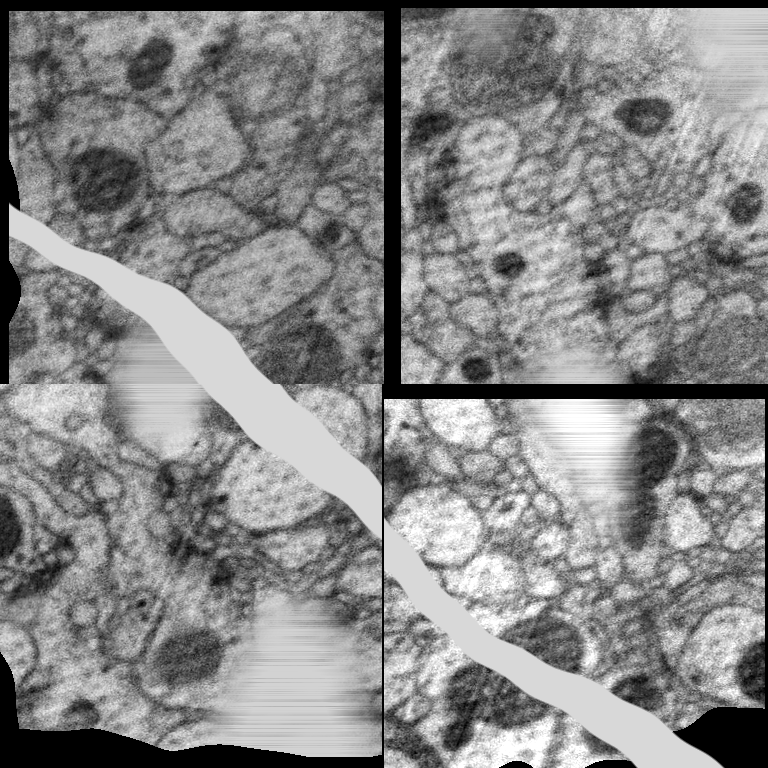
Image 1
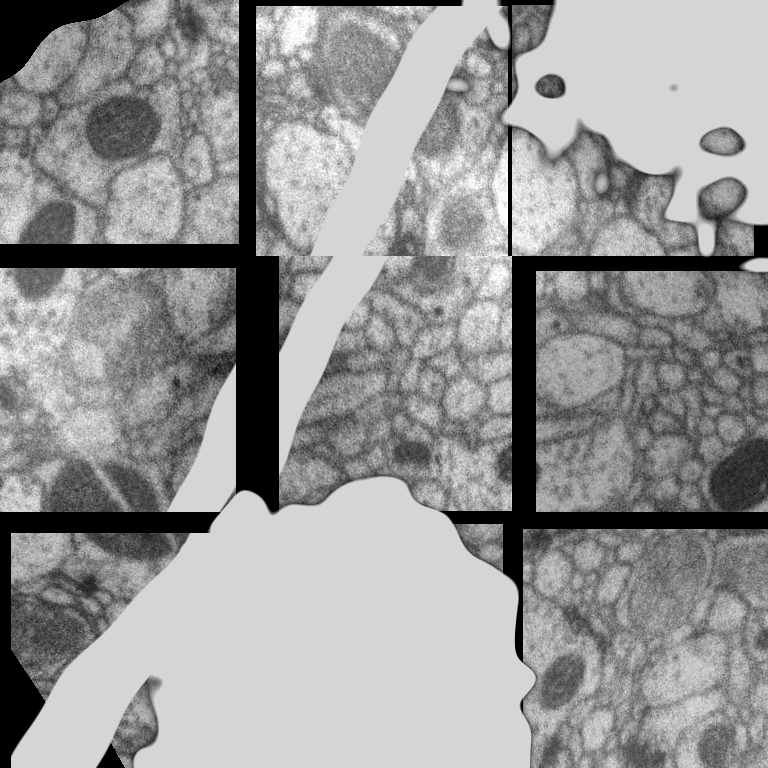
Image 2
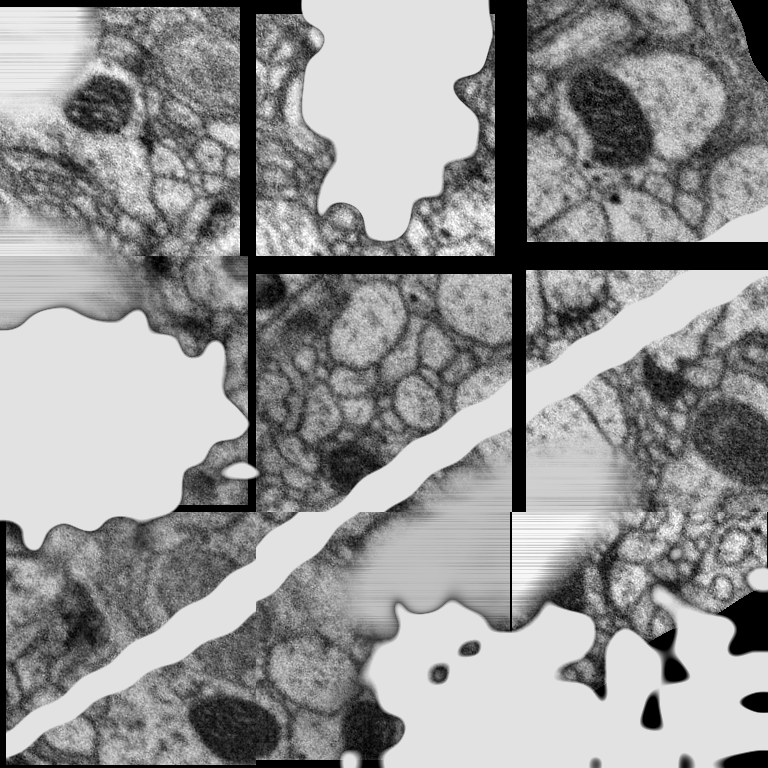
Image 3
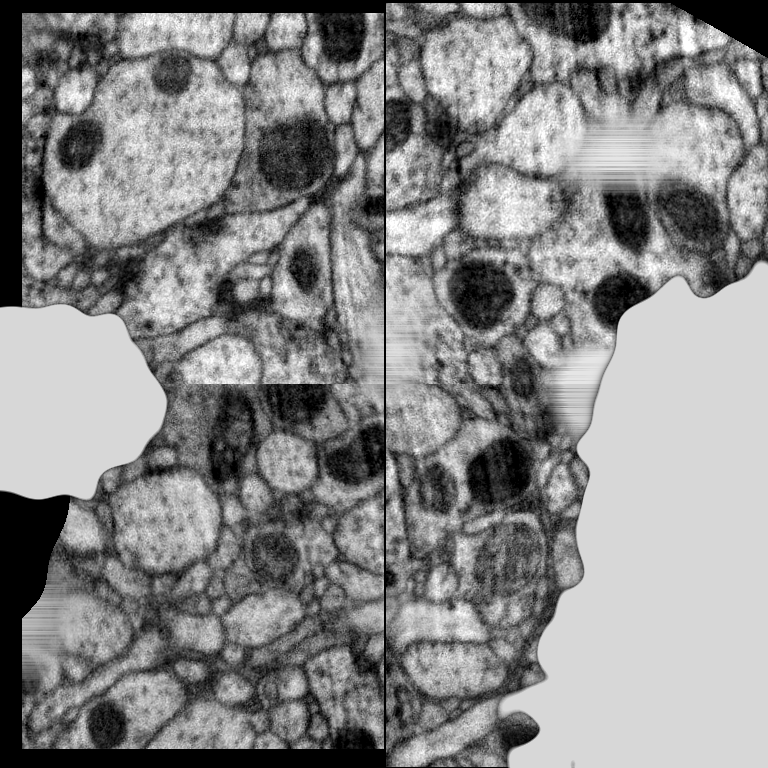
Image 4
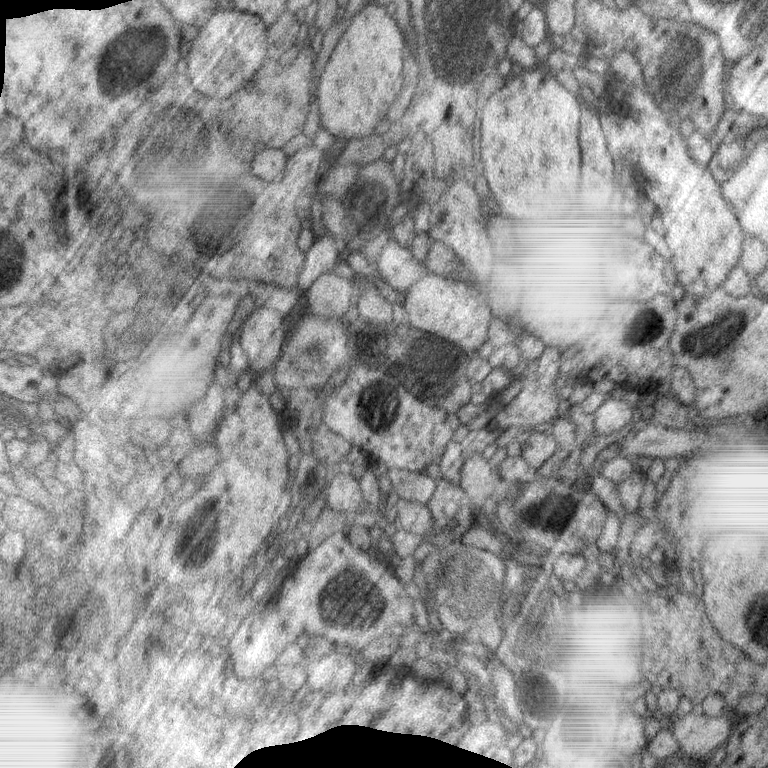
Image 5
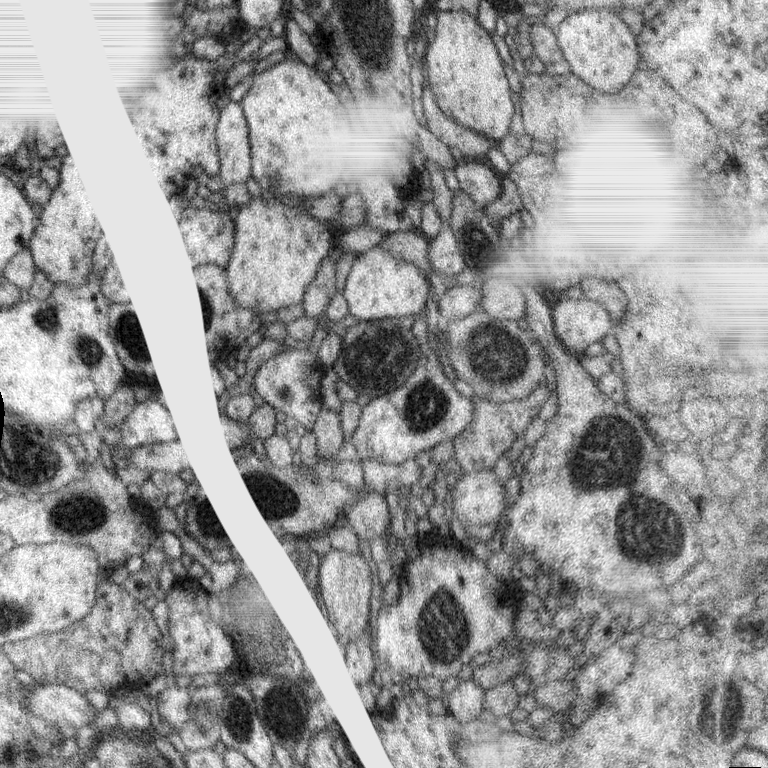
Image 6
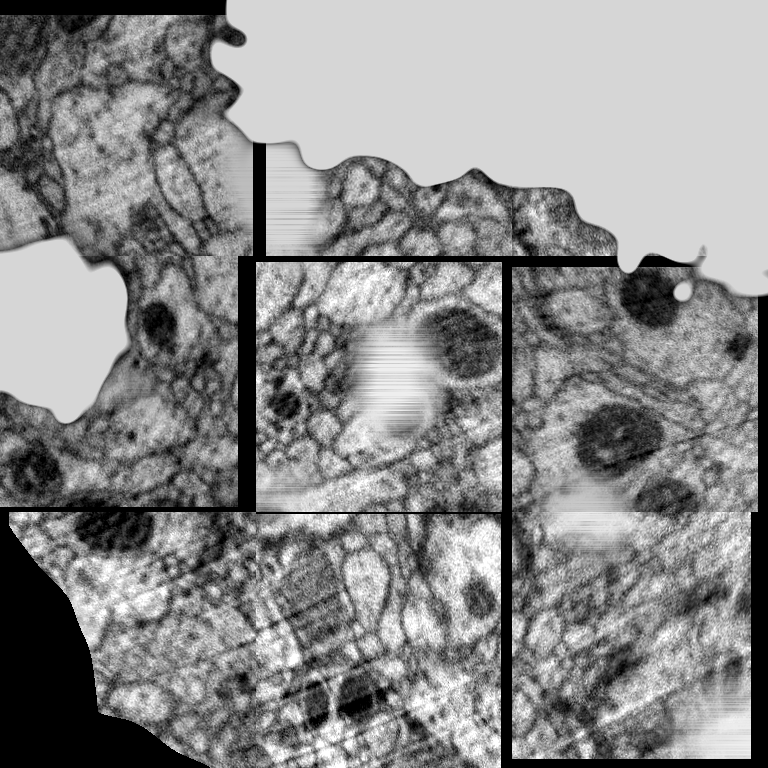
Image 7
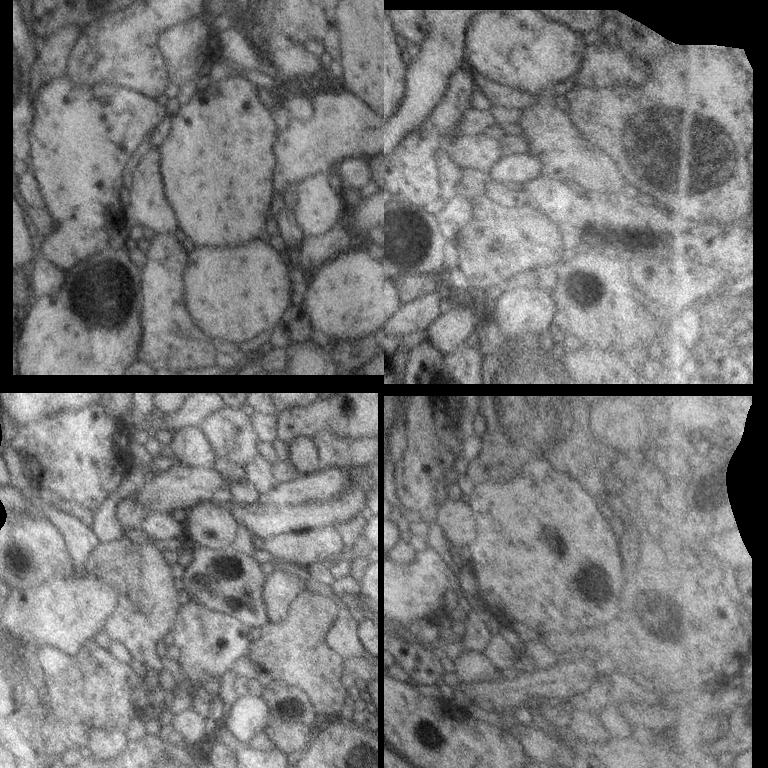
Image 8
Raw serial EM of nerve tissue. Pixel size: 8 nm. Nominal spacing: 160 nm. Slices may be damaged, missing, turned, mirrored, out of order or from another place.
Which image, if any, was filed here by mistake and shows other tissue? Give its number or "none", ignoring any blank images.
4

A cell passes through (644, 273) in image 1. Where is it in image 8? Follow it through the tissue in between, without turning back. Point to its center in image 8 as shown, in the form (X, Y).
(455, 519)

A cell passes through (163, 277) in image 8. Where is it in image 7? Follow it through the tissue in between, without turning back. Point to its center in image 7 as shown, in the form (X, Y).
(170, 328)

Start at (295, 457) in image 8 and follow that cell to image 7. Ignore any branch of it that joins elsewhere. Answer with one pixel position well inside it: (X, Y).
(321, 426)

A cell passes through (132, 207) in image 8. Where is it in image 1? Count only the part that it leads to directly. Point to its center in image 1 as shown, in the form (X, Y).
(293, 550)

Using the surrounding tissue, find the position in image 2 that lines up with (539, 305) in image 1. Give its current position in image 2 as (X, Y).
(545, 479)

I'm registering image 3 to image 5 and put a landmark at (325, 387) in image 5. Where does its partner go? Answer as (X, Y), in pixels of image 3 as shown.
(214, 291)

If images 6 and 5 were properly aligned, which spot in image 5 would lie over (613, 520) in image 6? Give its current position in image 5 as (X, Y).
(225, 519)

